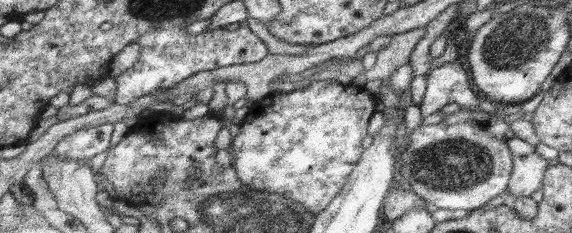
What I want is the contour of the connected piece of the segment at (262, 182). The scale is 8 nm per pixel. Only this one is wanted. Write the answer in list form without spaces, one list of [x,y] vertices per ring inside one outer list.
[[[329,79],[311,82],[308,86],[290,92],[268,92],[263,100],[255,102],[250,109],[239,127],[234,129],[234,137],[229,146],[235,152],[236,160],[231,165],[238,172],[241,182],[255,190],[292,198],[315,215],[325,210],[334,197],[338,196],[349,180],[351,169],[358,165],[359,156],[364,151],[361,142],[367,136],[369,118],[377,110],[375,100],[367,89]]]

